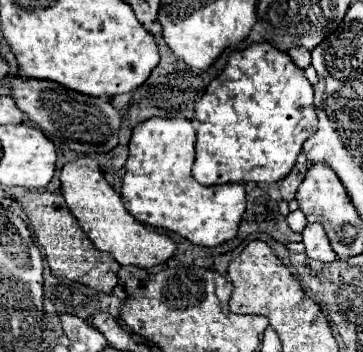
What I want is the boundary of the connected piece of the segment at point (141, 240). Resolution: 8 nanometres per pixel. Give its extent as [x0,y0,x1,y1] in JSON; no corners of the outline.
[60,158,176,268]

